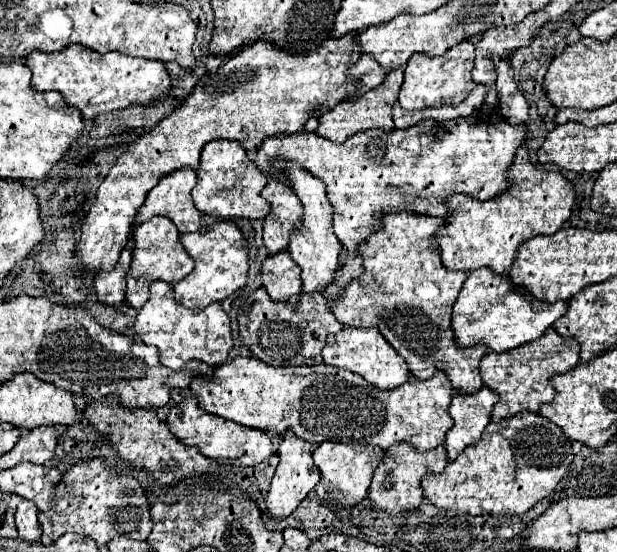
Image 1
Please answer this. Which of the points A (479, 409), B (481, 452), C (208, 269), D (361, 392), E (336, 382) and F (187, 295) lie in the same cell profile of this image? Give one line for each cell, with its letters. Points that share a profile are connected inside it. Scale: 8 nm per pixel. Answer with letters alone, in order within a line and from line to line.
A
B
C F
D E

